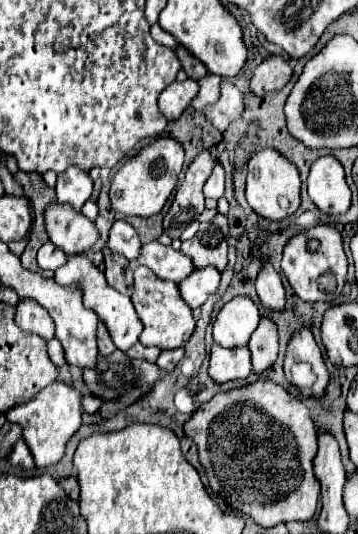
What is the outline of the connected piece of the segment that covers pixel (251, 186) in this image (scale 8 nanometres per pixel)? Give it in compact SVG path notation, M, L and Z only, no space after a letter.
M258 150L248 160L248 180L246 180L246 200L250 208L272 222L280 222L292 216L300 206L300 176L294 164L284 160L278 150Z

